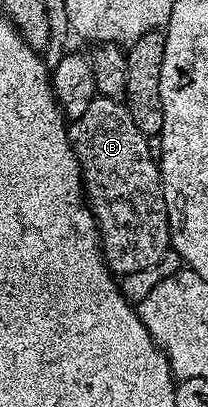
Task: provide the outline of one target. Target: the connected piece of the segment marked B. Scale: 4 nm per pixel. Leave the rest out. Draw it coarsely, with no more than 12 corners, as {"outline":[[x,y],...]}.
{"outline":[[126,103],[67,129],[103,258],[125,277],[171,248],[163,175]]}

